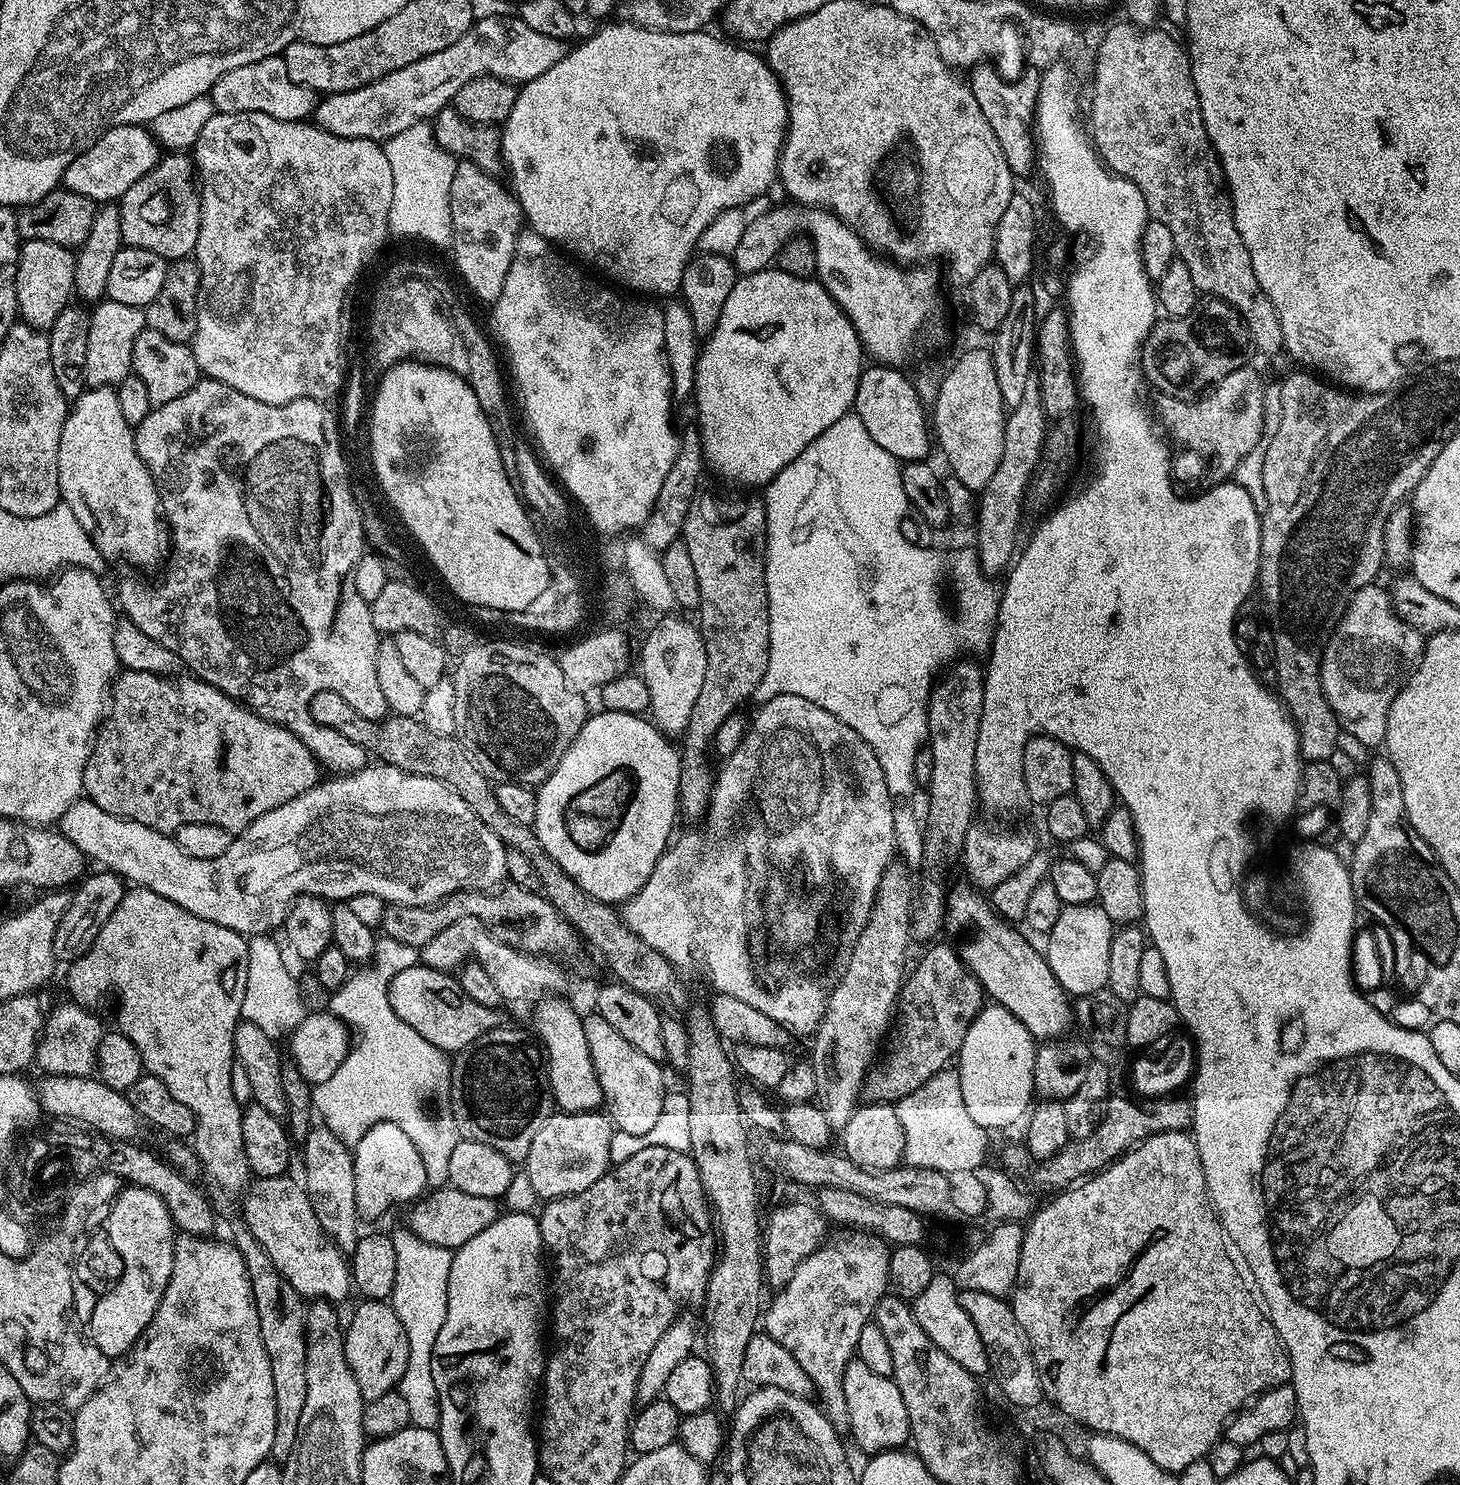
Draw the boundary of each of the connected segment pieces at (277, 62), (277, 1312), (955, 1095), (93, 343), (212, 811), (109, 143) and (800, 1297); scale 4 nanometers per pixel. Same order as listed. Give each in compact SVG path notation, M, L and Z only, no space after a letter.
M283 55L262 58L250 66L238 66L214 82L212 104L217 112L261 112L279 120L307 121L315 113L317 93L306 86L298 86L290 74L286 74Z
M243 1226L237 1227L238 1230L233 1236L230 1236L231 1243L236 1245L237 1250L242 1254L242 1258L246 1262L246 1270L250 1278L252 1286L252 1293L254 1294L254 1306L258 1310L258 1326L262 1334L262 1346L266 1346L266 1354L270 1358L270 1374L274 1378L274 1446L272 1447L271 1459L276 1462L283 1462L287 1460L290 1450L294 1450L294 1442L298 1438L298 1421L302 1419L302 1410L306 1407L306 1358L308 1357L308 1333L306 1331L308 1326L308 1310L306 1307L305 1297L298 1294L298 1290L294 1290L294 1286L290 1286L290 1282L286 1282L286 1278L278 1270L278 1266L274 1266L274 1261L270 1259L270 1254L266 1254L266 1250L262 1246L262 1242L258 1242L254 1238L254 1234L250 1234L250 1230Z
M945 1070L934 1074L925 1084L918 1086L901 1100L895 1101L894 1107L902 1130L905 1132L905 1150L903 1163L909 1168L925 1168L935 1172L973 1172L975 1168L985 1167L984 1155L988 1152L989 1129L978 1126L974 1118L966 1110L966 1102L962 1102L962 1086L960 1073L956 1070Z
M107 298L91 309L90 338L86 338L86 366L84 382L88 388L111 388L122 382L122 378L133 375L132 355L134 338L145 328L144 309L126 306Z
M124 670L112 681L110 703L96 729L84 771L83 795L102 810L169 834L191 824L209 824L239 834L262 814L321 783L320 761L293 732L264 720L205 680L172 679L176 678L168 674Z
M123 124L111 128L94 146L90 146L70 166L66 166L63 187L97 202L116 202L148 171L156 167L162 155L161 145L145 125Z
M848 1230L844 1233L846 1233L845 1236L840 1236L837 1240L829 1239L827 1242L821 1244L818 1250L814 1250L814 1254L807 1256L807 1258L796 1267L794 1274L790 1278L790 1282L786 1282L784 1287L775 1293L776 1297L773 1298L772 1305L770 1305L769 1308L767 1305L766 1311L762 1316L763 1331L767 1332L770 1338L774 1338L774 1342L786 1346L786 1350L790 1350L790 1354L794 1354L798 1366L802 1366L802 1370L806 1370L806 1374L810 1378L815 1395L817 1397L820 1395L818 1404L824 1416L834 1425L837 1432L841 1434L847 1433L848 1427L850 1426L850 1410L846 1410L846 1394L844 1393L844 1371L848 1363L855 1357L856 1347L858 1346L858 1334L862 1334L862 1326L866 1326L873 1319L876 1311L876 1303L878 1303L889 1291L890 1277L888 1271L890 1270L890 1260L892 1258L890 1244L883 1237L869 1231Z

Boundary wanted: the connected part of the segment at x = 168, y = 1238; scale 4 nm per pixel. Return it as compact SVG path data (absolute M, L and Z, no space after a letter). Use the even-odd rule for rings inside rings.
M121 1187L116 1201L112 1203L112 1209L108 1211L106 1231L114 1242L114 1250L118 1252L123 1272L126 1273L124 1294L136 1296L134 1290L142 1290L148 1284L148 1298L156 1298L159 1303L154 1304L156 1312L174 1270L174 1246L178 1235L166 1202L162 1202L162 1198L158 1198L158 1194L154 1194L149 1188Z

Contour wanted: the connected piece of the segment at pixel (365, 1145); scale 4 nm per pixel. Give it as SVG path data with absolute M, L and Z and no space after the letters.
M378 1122L362 1134L354 1146L354 1202L358 1202L361 1221L376 1220L384 1216L395 1204L411 1205L425 1195L429 1187L426 1166L418 1146L394 1122Z

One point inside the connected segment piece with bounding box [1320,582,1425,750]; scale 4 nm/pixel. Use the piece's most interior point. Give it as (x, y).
(1368, 659)

